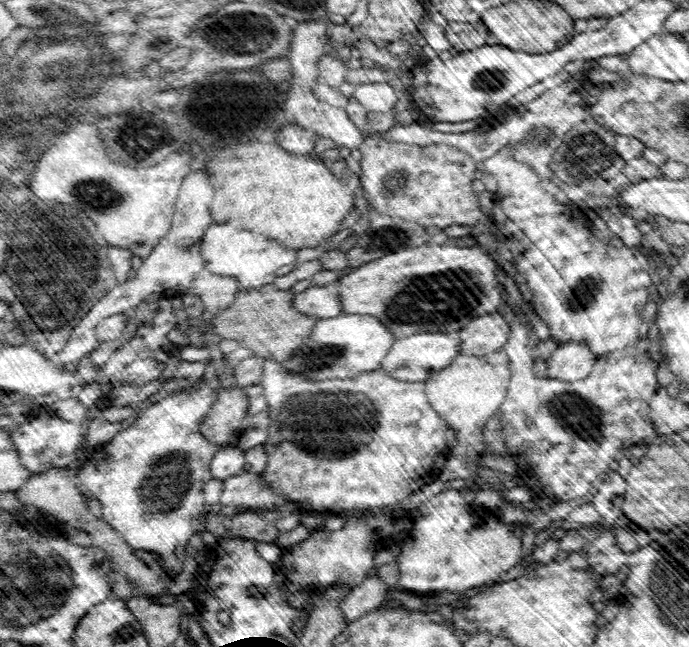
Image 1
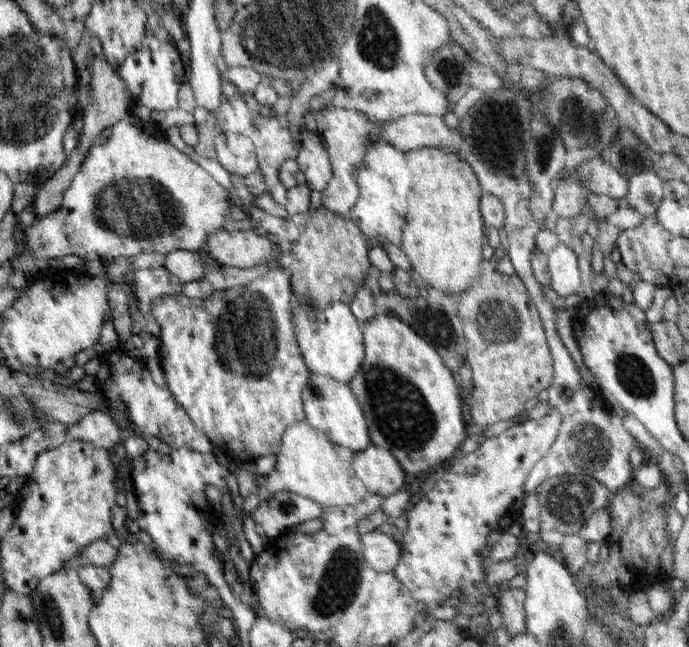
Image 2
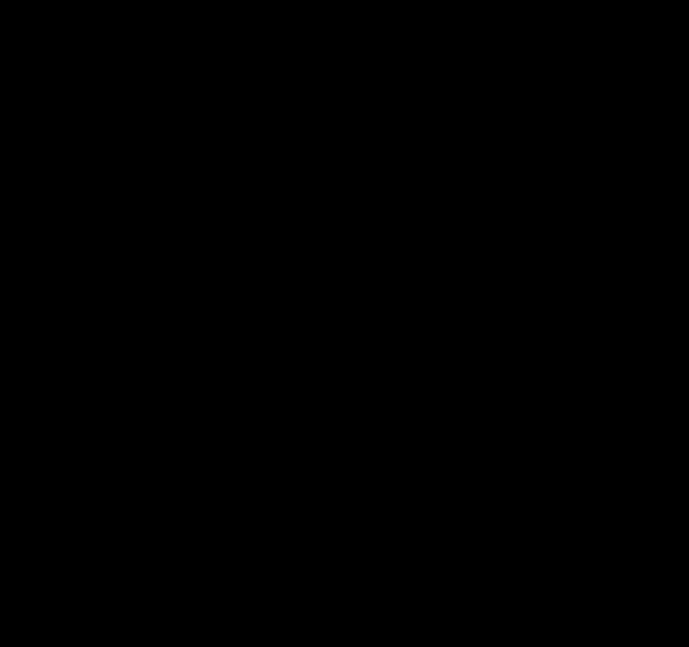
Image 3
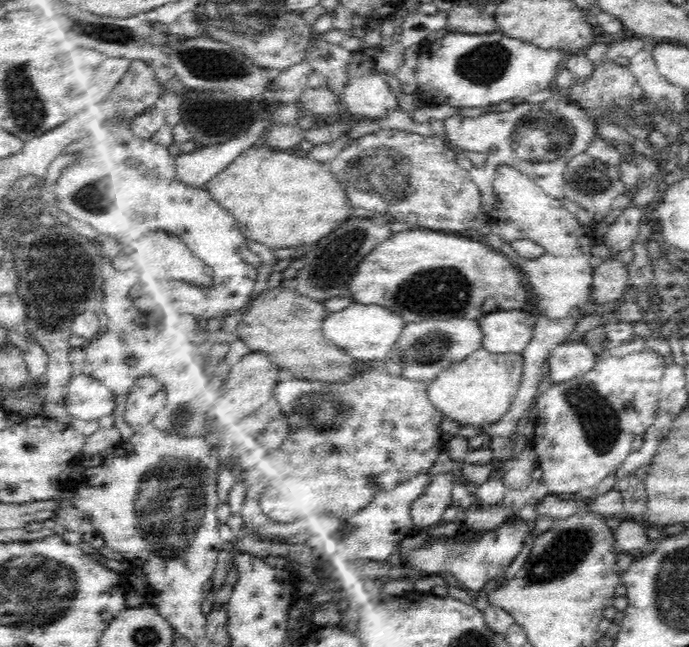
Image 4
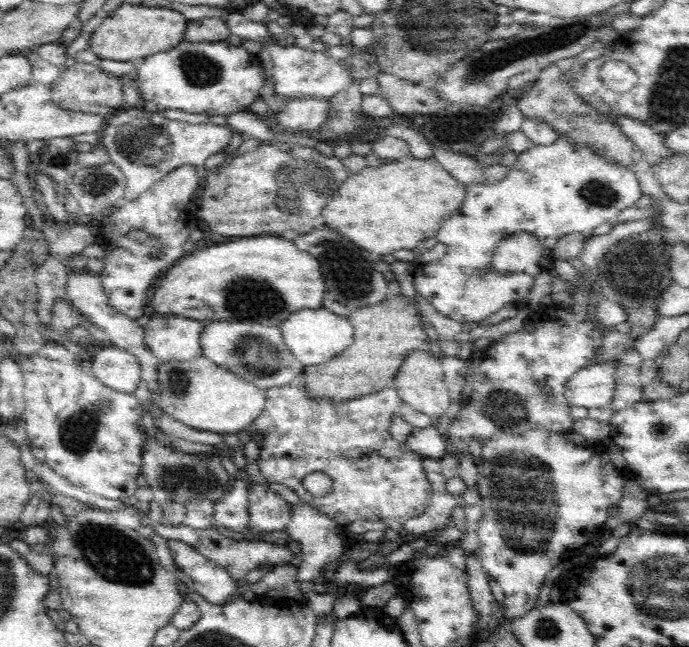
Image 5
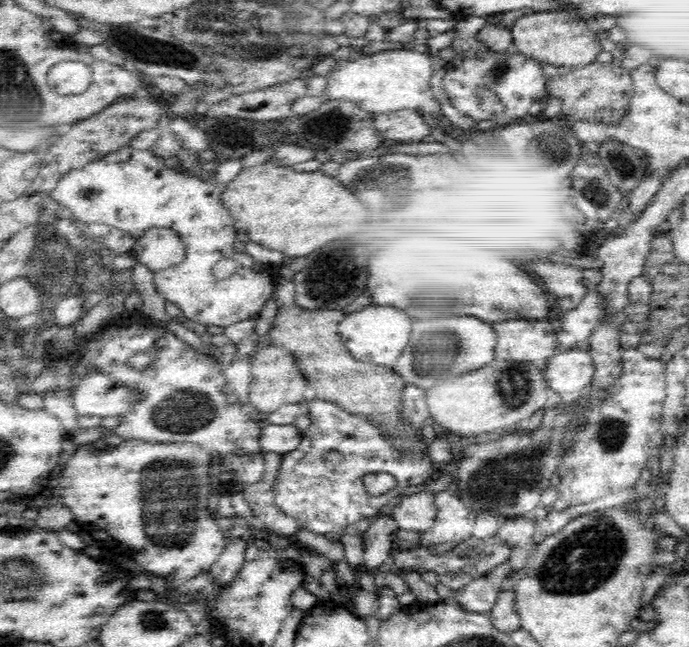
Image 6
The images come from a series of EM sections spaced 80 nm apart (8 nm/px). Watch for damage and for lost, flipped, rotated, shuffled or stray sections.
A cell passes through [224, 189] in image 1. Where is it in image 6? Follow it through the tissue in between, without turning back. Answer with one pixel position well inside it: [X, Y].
[294, 212]

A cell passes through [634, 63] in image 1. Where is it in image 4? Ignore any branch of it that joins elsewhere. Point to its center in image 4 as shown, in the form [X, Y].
[674, 63]

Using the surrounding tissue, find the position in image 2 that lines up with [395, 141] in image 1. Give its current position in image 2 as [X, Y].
[537, 302]

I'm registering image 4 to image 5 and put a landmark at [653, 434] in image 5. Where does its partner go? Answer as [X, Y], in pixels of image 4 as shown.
[37, 450]

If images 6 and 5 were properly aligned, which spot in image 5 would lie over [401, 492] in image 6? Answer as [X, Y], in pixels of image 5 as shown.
[294, 490]

